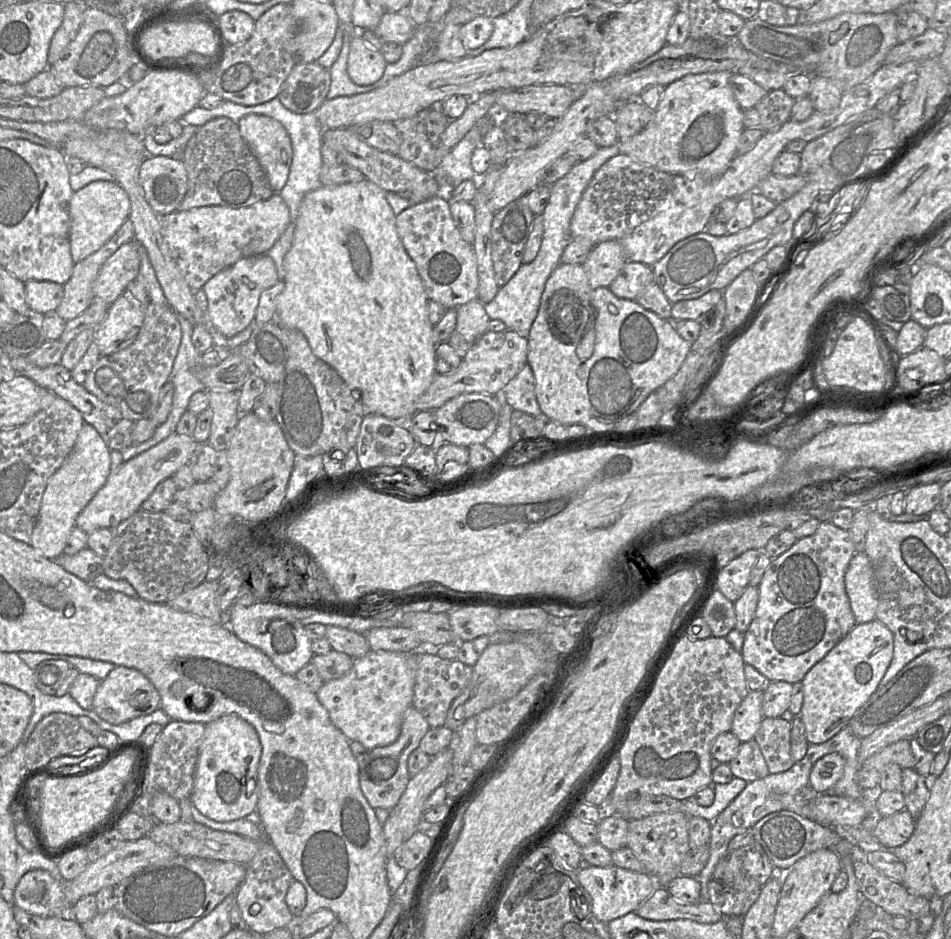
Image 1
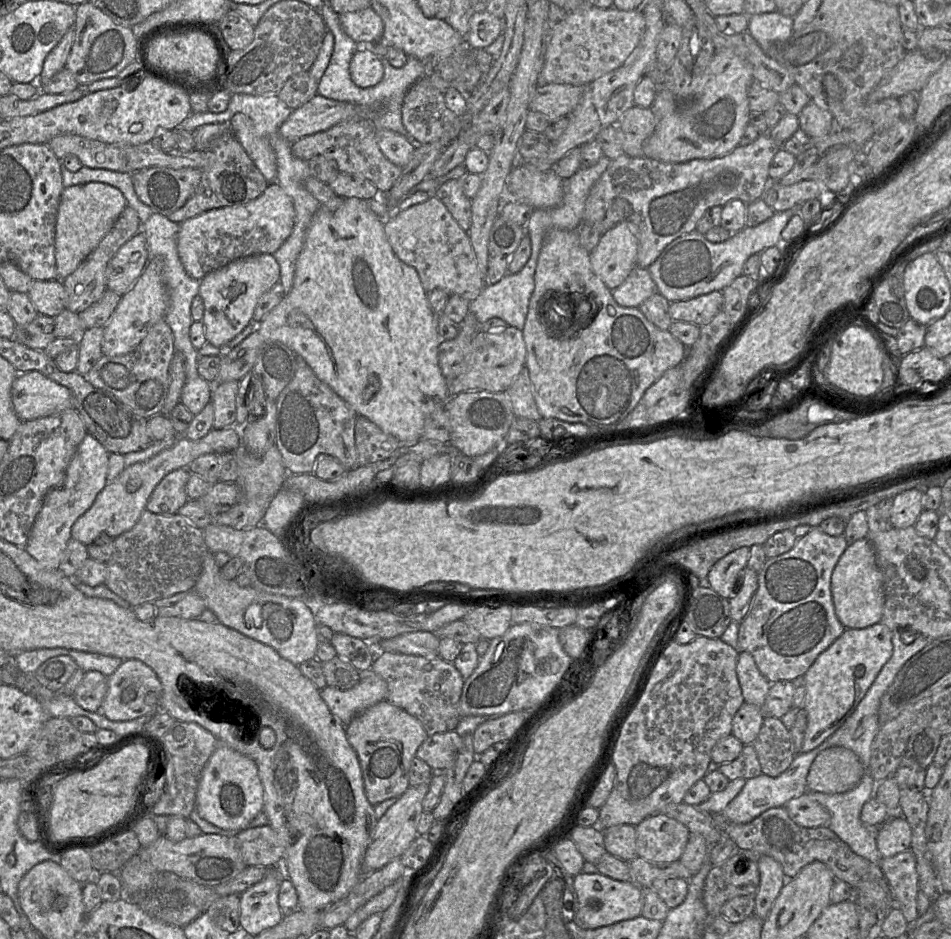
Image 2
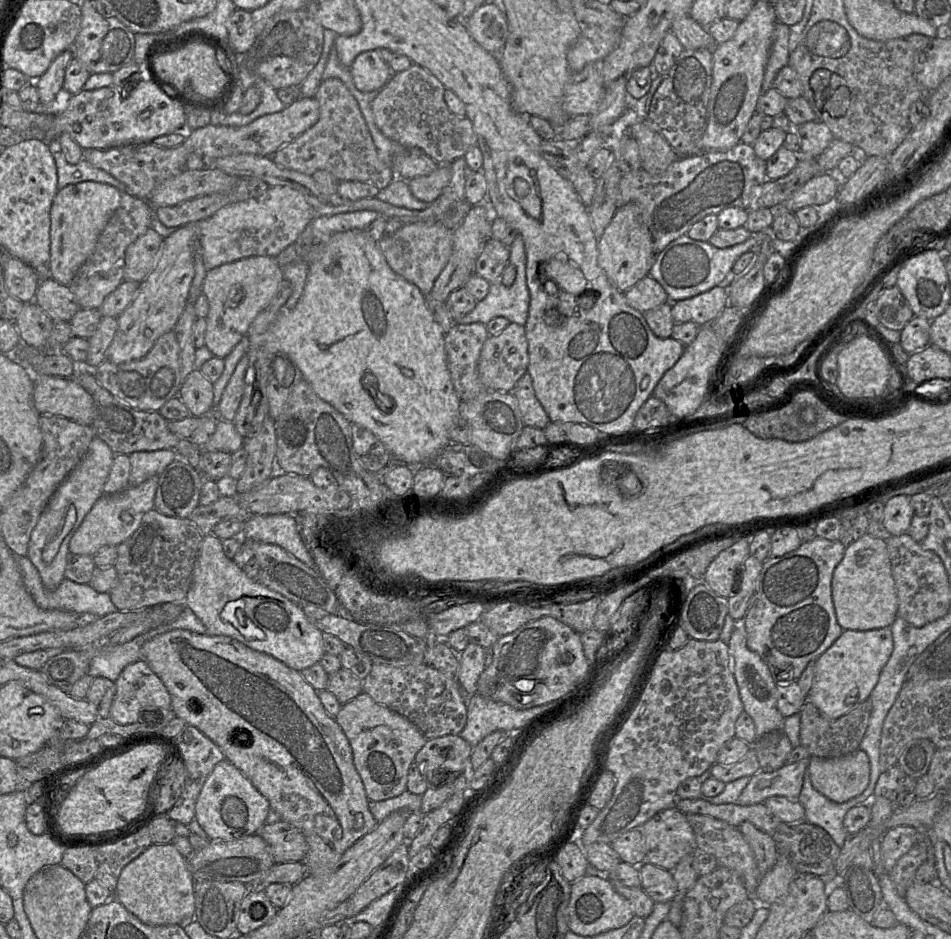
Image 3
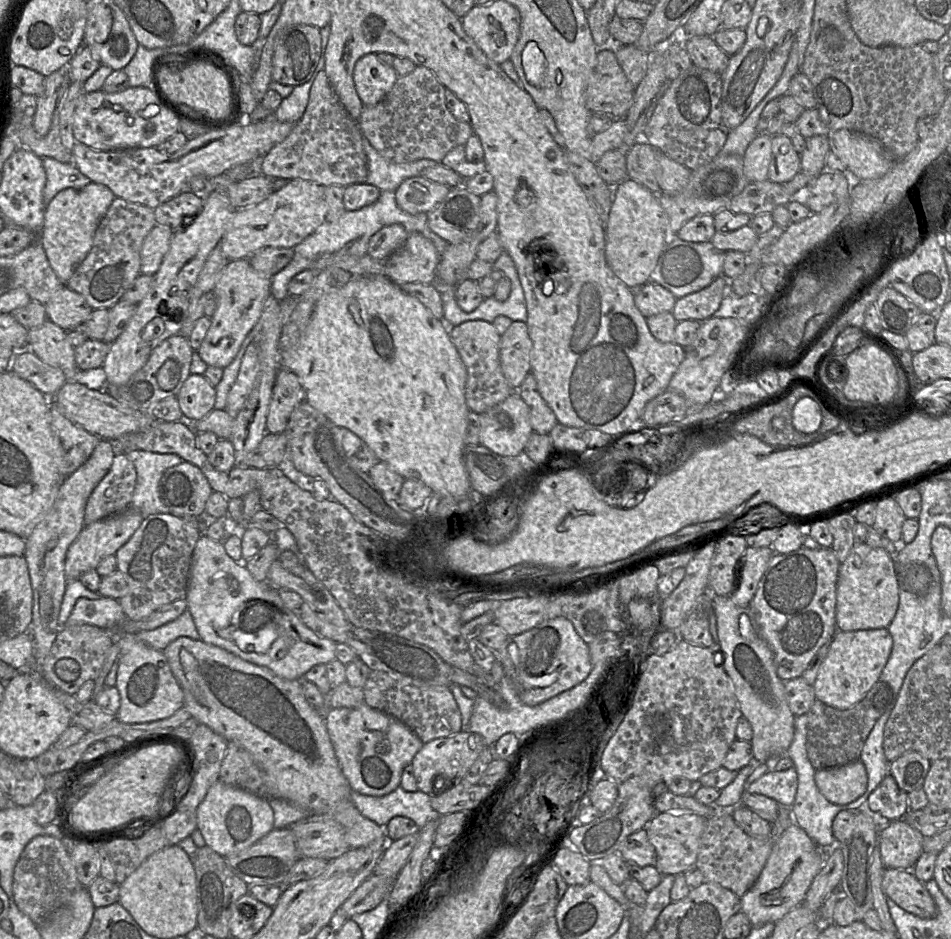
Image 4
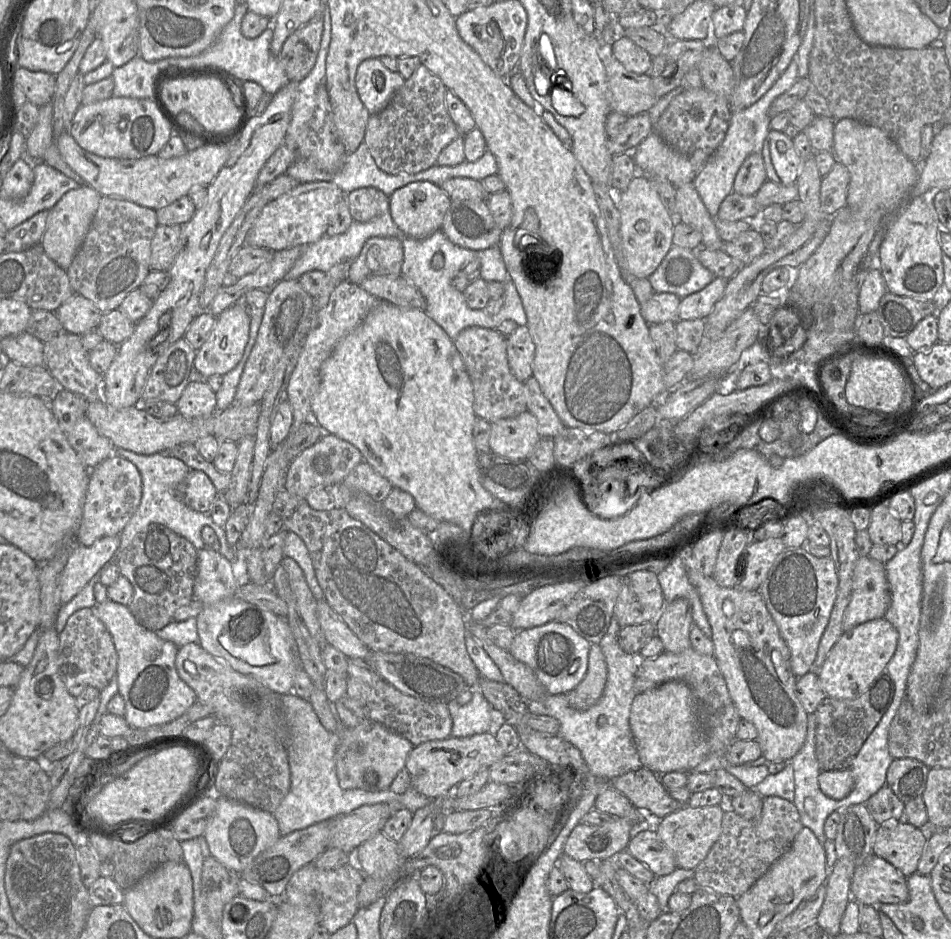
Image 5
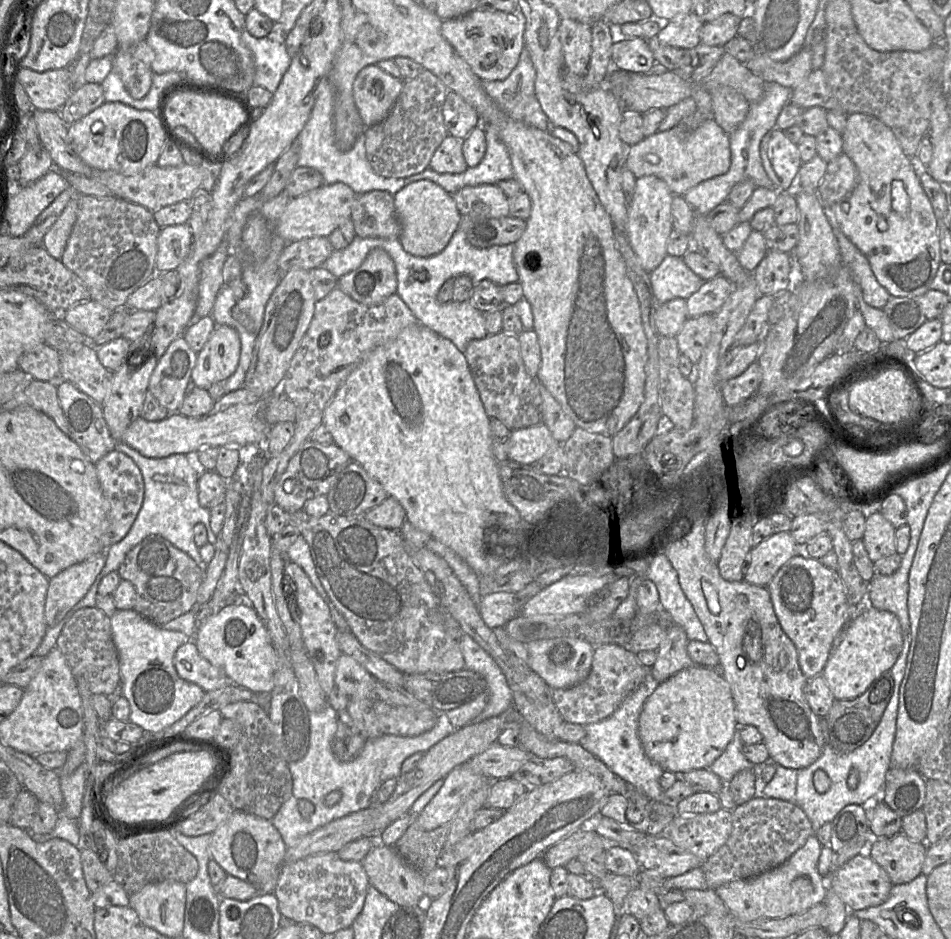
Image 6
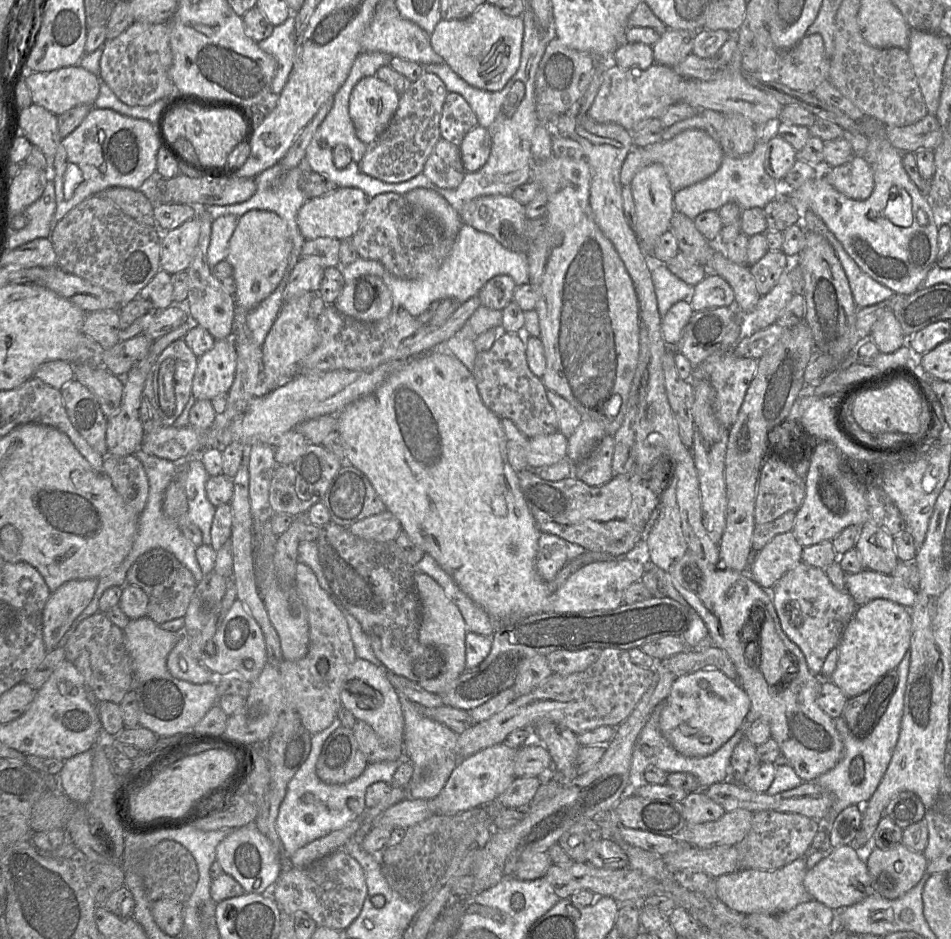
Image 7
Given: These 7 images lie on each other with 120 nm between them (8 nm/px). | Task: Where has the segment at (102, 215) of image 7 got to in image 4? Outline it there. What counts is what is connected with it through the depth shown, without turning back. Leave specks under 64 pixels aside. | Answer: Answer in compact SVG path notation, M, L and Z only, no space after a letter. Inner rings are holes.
M116 197L95 231L91 250L66 286L81 294L92 309L110 309L141 274L141 247L155 225L154 209Z

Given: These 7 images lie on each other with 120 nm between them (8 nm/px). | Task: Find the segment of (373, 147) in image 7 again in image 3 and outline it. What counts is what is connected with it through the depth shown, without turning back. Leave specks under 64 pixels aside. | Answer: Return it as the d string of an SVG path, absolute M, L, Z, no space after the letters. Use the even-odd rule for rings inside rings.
M412 64L405 71L393 73L371 104L376 126L387 138L403 146L421 149L438 164L451 164L477 145L477 136L467 116L459 117L449 110L444 100L444 90L445 87L434 75L416 64Z

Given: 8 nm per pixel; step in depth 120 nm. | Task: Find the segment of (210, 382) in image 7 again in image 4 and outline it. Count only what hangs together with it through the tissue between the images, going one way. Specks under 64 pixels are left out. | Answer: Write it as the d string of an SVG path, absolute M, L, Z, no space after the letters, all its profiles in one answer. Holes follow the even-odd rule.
M246 258L230 260L217 278L213 294L217 301L216 310L197 352L208 366L224 369L232 363L242 342L260 318L271 295L271 279L254 270Z

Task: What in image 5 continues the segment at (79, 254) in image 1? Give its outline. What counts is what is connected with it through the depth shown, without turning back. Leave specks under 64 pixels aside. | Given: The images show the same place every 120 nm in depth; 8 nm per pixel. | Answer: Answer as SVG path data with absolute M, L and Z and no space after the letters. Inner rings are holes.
M83 184L66 192L49 210L46 229L39 244L46 255L65 271L69 268L86 237L101 196L95 189Z

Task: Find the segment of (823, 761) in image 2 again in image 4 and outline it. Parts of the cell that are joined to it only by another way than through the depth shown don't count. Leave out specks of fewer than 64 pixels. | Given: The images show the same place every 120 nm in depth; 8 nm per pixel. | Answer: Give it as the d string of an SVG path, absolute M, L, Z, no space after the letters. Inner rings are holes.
M857 759L846 765L815 771L815 783L820 793L831 803L849 804L862 796L867 788L867 772Z

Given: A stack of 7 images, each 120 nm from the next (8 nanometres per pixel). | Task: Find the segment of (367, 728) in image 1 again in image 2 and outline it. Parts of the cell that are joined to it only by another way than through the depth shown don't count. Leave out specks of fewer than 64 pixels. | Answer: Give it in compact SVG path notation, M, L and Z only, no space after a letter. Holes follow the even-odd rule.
M372 669L359 671L361 678L351 689L326 686L320 695L331 713L346 727L360 712L386 700L387 683Z

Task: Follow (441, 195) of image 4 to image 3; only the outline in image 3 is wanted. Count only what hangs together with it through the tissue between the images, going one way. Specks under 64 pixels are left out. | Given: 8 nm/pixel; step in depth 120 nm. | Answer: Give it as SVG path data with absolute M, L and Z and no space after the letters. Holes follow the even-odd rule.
M439 164L438 168L430 174L413 178L407 184L415 198L431 204L442 195L450 178L450 164Z

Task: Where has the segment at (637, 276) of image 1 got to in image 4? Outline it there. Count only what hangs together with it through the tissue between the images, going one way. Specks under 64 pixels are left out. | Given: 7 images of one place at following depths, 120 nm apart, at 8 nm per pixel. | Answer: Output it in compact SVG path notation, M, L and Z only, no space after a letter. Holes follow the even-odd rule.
M652 281L634 290L635 306L645 318L671 312L676 300L668 289Z

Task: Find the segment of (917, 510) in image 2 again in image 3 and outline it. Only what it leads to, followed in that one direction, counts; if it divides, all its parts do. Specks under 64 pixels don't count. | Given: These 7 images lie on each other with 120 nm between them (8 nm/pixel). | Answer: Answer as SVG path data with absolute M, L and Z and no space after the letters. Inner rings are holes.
M897 495L885 504L882 523L892 536L900 536L909 531L915 514L910 498L907 495Z

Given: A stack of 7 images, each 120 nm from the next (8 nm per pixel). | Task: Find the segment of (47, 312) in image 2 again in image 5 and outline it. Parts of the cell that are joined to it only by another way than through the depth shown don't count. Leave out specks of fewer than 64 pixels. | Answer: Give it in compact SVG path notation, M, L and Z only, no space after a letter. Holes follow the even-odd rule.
M74 294L54 313L66 332L79 336L97 328L103 315L91 300L79 294Z

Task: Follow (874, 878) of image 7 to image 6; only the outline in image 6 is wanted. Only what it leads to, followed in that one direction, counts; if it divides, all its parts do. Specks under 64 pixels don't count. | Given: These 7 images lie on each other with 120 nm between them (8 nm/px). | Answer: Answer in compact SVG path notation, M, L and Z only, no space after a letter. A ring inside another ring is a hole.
M902 831L889 838L872 838L871 858L882 867L893 885L919 876L926 856L926 842L910 840Z

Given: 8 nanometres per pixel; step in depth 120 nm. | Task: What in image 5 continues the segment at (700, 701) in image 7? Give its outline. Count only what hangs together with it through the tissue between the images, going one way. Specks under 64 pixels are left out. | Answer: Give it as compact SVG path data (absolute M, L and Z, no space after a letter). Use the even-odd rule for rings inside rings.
M668 681L637 694L632 701L629 723L642 767L658 776L672 771L692 772L708 754L708 744L697 716L696 699L683 681Z

